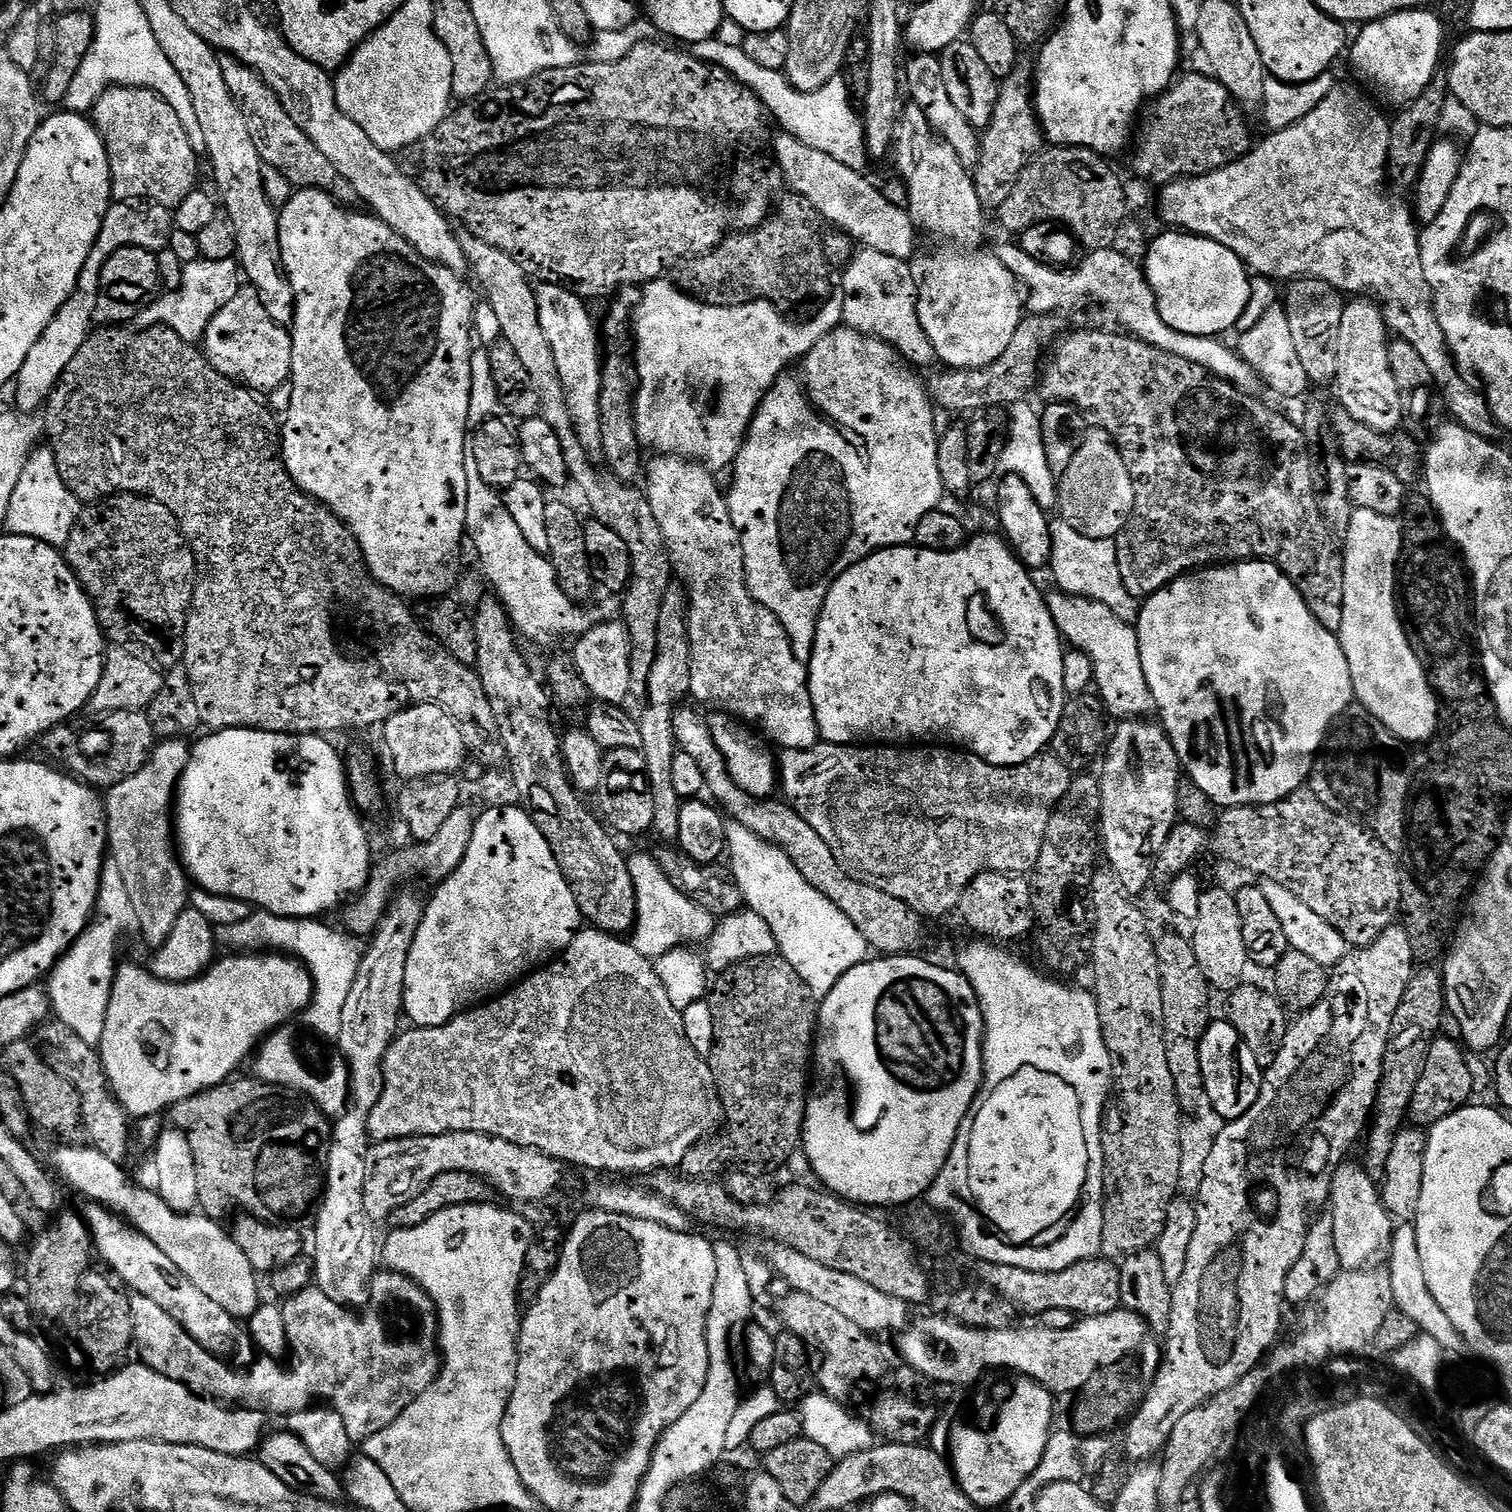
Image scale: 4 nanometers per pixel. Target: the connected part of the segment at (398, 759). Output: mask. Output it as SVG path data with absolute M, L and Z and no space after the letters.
M414 704L393 714L382 725L384 744L392 755L392 764L401 781L423 780L426 776L450 776L459 773L466 761L462 730L444 709L436 704Z

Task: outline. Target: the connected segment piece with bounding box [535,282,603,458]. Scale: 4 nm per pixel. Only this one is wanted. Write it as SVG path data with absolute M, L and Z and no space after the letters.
M540 282L535 285L538 302L538 322L546 333L546 342L554 350L554 360L558 367L558 376L562 381L564 401L579 441L589 456L598 458L603 455L601 430L601 370L602 344L598 337L598 328L592 325L592 316L584 305L584 300L575 291L569 290L560 282Z

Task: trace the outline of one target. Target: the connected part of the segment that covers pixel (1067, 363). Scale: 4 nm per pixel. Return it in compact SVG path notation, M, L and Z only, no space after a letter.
M1092 328L1086 329L1085 332L1070 332L1061 335L1058 343L1051 349L1038 376L1038 393L1040 392L1041 401L1044 402L1073 404L1083 414L1085 425L1106 430L1106 434L1110 434L1110 438L1118 446L1126 462L1126 470L1130 470L1130 478L1134 482L1134 510L1126 526L1115 539L1118 574L1122 574L1122 586L1126 586L1128 593L1140 602L1193 570L1204 570L1209 566L1223 566L1246 560L1269 560L1270 563L1279 566L1280 572L1286 574L1290 582L1294 582L1306 606L1310 606L1310 614L1314 614L1314 618L1318 618L1318 622L1322 622L1326 630L1339 633L1344 605L1344 557L1337 541L1336 544L1332 541L1334 539L1332 529L1318 510L1310 454L1303 427L1297 421L1295 424L1294 421L1287 420L1282 413L1267 408L1262 401L1256 400L1260 398L1253 393L1244 392L1233 384L1227 384L1225 380L1213 376L1202 366L1186 358L1178 358L1166 350L1158 350L1131 334L1121 334L1119 331L1095 332Z

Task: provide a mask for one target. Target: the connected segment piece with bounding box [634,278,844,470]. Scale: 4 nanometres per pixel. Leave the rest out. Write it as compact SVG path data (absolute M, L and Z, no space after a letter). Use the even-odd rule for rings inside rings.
M661 278L643 285L644 297L641 298L640 305L634 308L638 438L645 449L653 448L651 451L656 454L681 455L685 458L693 456L712 470L724 468L727 464L729 467L740 452L740 445L746 435L745 429L777 378L789 365L804 357L827 332L841 327L844 318L843 299L829 298L823 301L817 307L820 309L817 310L816 317L809 324L791 324L783 316L785 313L767 300L723 308L717 304L706 304L673 281L672 284L668 278ZM700 384L712 384L712 388L720 388L720 418L696 418L696 412L688 408L688 388L700 388ZM730 420L736 420L740 428L723 428Z

